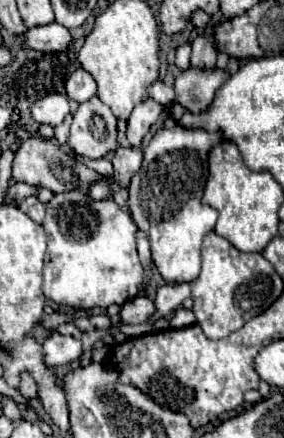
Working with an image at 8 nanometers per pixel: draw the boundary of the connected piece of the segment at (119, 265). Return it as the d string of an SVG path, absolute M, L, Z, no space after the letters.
M69 190L55 194L45 204L43 230L47 236L47 254L49 254L45 258L43 286L41 286L45 298L77 310L91 310L97 306L107 308L111 304L123 304L139 294L145 270L137 254L137 226L113 198L93 200L83 190Z

